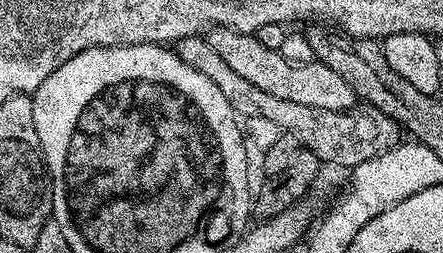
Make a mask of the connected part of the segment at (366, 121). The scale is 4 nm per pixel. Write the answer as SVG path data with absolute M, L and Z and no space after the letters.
M197 35L184 37L175 42L174 52L190 67L202 71L204 75L225 96L237 116L244 119L264 118L272 120L281 131L298 137L300 144L316 155L323 164L353 169L368 159L384 154L387 149L399 144L402 131L396 121L384 112L378 111L367 103L358 103L342 112L329 111L326 108L309 107L290 100L279 99L247 82L242 75L237 75L210 47L207 38Z

